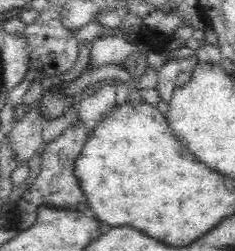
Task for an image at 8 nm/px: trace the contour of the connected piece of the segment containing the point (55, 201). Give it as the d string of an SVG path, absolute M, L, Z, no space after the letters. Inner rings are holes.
M77 119L62 132L62 135L43 145L41 169L37 179L17 200L17 216L19 216L17 228L19 230L27 230L30 226L35 225L38 218L38 209L41 206L51 205L59 208L74 208L80 202L86 202L79 180L75 177L74 166L75 160L81 154L85 142L87 142L87 138L85 125Z

